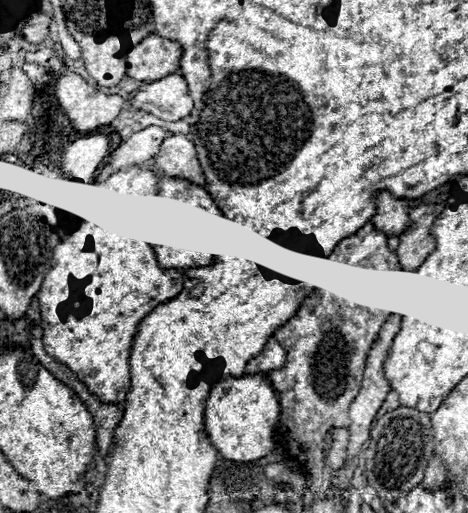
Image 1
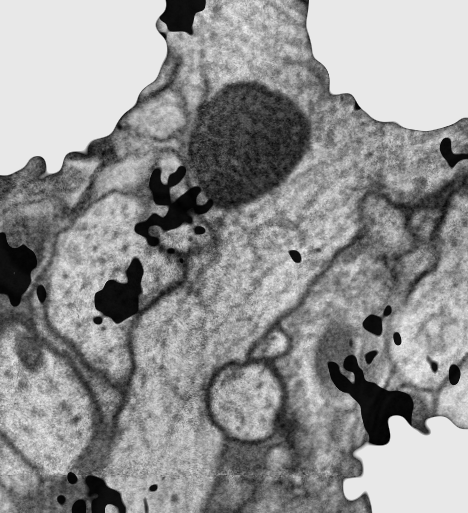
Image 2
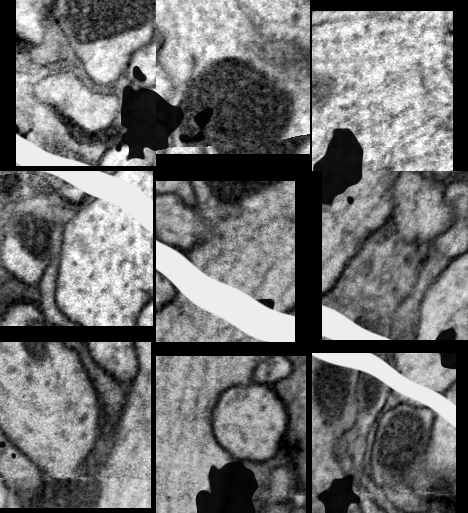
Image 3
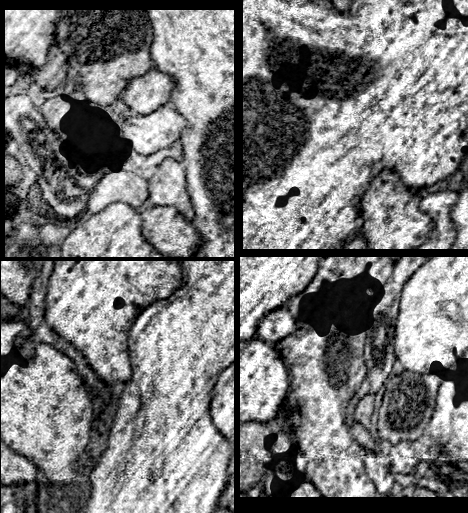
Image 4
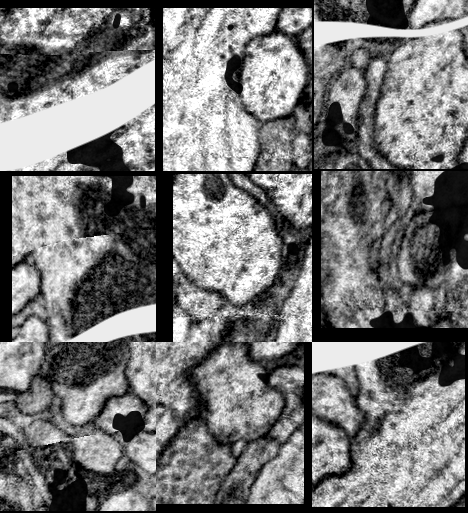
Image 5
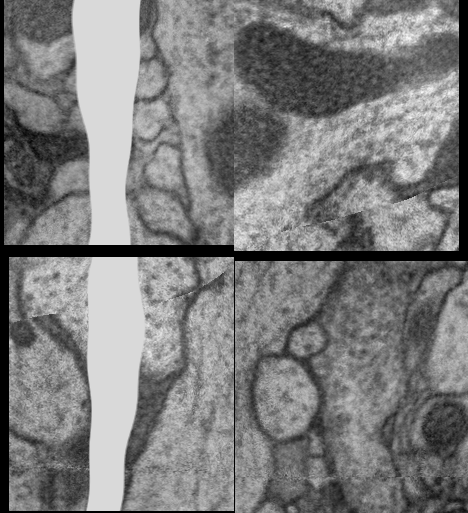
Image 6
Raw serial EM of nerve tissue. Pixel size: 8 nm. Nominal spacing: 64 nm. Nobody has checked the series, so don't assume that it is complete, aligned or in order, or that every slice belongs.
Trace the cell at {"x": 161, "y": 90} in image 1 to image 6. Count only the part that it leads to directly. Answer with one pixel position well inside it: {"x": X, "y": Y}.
{"x": 145, "y": 119}

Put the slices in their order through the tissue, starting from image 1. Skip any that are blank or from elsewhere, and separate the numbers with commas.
1, 2, 3, 4, 5, 6

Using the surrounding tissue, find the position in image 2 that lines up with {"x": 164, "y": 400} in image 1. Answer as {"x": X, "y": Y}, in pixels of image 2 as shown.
{"x": 167, "y": 386}

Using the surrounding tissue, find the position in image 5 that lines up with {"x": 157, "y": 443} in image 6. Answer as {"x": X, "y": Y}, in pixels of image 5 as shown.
{"x": 302, "y": 289}

